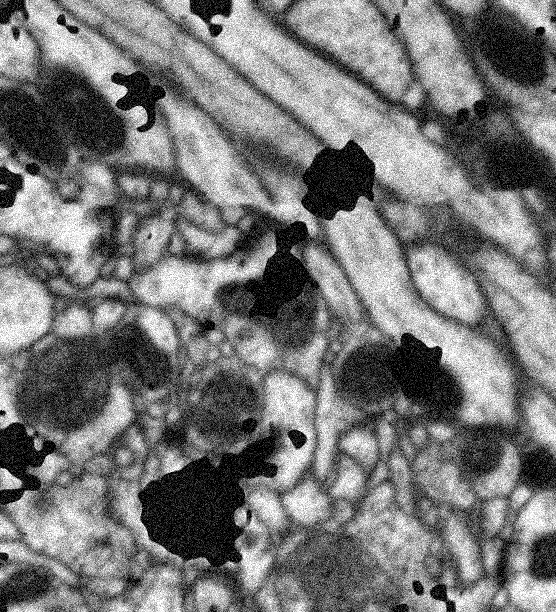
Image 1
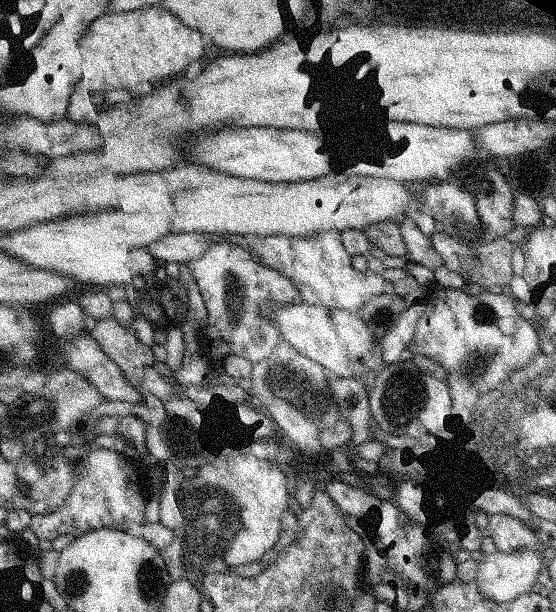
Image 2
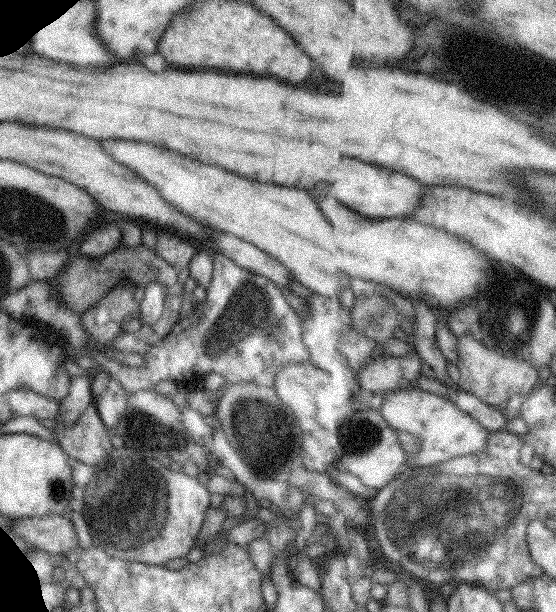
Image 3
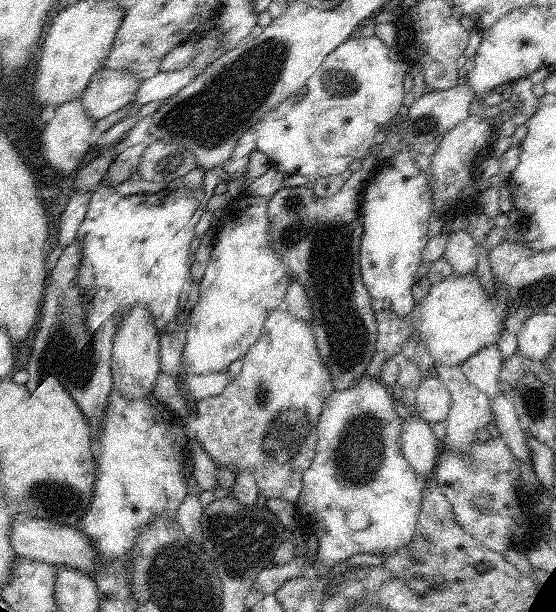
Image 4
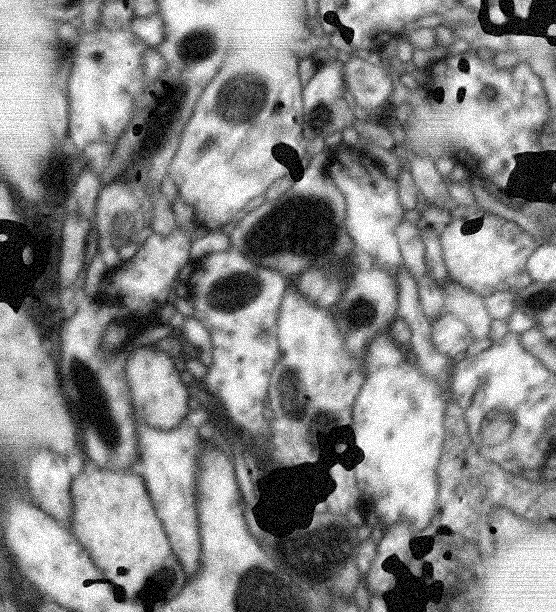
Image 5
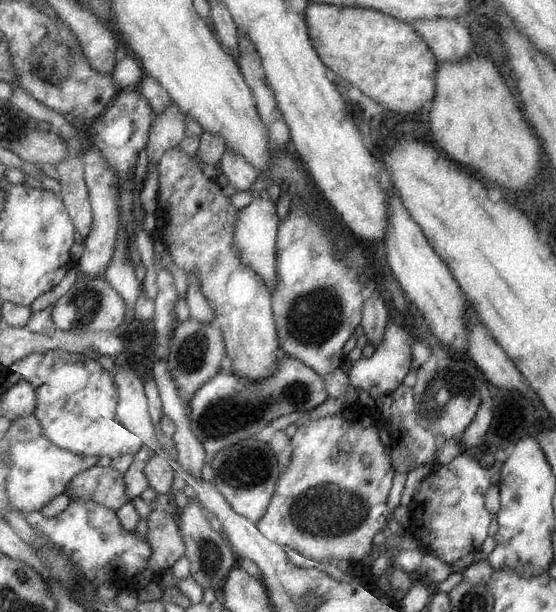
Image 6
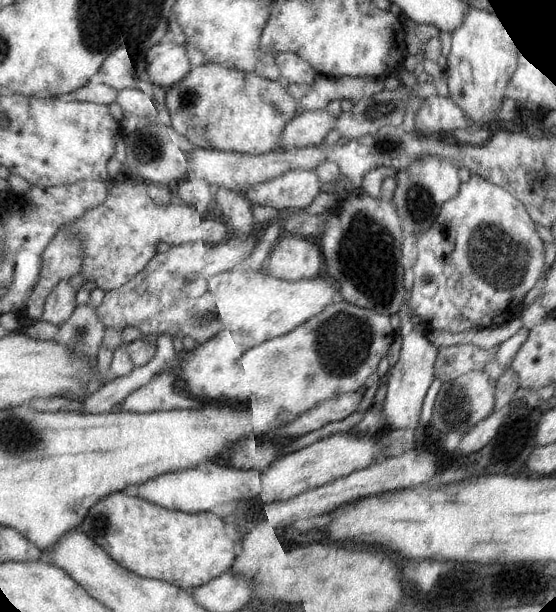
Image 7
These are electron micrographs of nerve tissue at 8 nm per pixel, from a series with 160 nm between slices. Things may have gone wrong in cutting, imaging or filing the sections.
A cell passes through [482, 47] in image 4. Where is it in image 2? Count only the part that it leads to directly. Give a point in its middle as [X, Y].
[509, 532]

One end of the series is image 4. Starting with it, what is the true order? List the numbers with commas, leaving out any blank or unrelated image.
4, 5, 7, 6, 2, 3, 1

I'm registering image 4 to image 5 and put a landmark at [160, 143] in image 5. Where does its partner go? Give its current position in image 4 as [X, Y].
[238, 103]

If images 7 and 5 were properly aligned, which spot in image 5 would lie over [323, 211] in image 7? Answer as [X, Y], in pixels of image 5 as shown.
[369, 212]

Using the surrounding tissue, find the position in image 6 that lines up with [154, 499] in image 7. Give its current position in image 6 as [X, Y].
[342, 80]

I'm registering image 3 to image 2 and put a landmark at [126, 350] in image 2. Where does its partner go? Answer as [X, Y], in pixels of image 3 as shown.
[129, 271]

